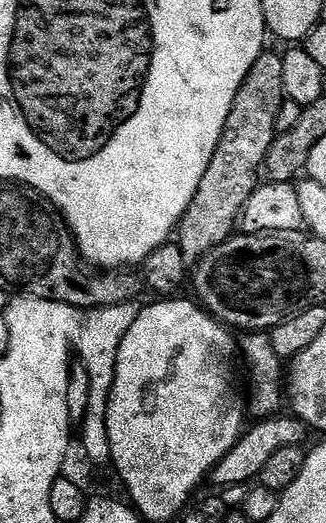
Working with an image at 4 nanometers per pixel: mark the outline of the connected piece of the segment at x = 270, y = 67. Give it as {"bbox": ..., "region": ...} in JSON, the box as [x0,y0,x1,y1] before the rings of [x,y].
{"bbox":[178,53,285,260],"region":[[[263,53],[252,65],[252,69],[248,69],[248,77],[244,77],[232,101],[232,109],[228,113],[220,141],[212,153],[212,161],[208,161],[208,169],[204,177],[200,177],[196,197],[192,197],[186,216],[178,224],[178,248],[191,260],[201,259],[235,234],[242,217],[242,208],[249,201],[255,187],[259,186],[260,172],[278,131],[276,117],[285,99],[282,55]]]}

